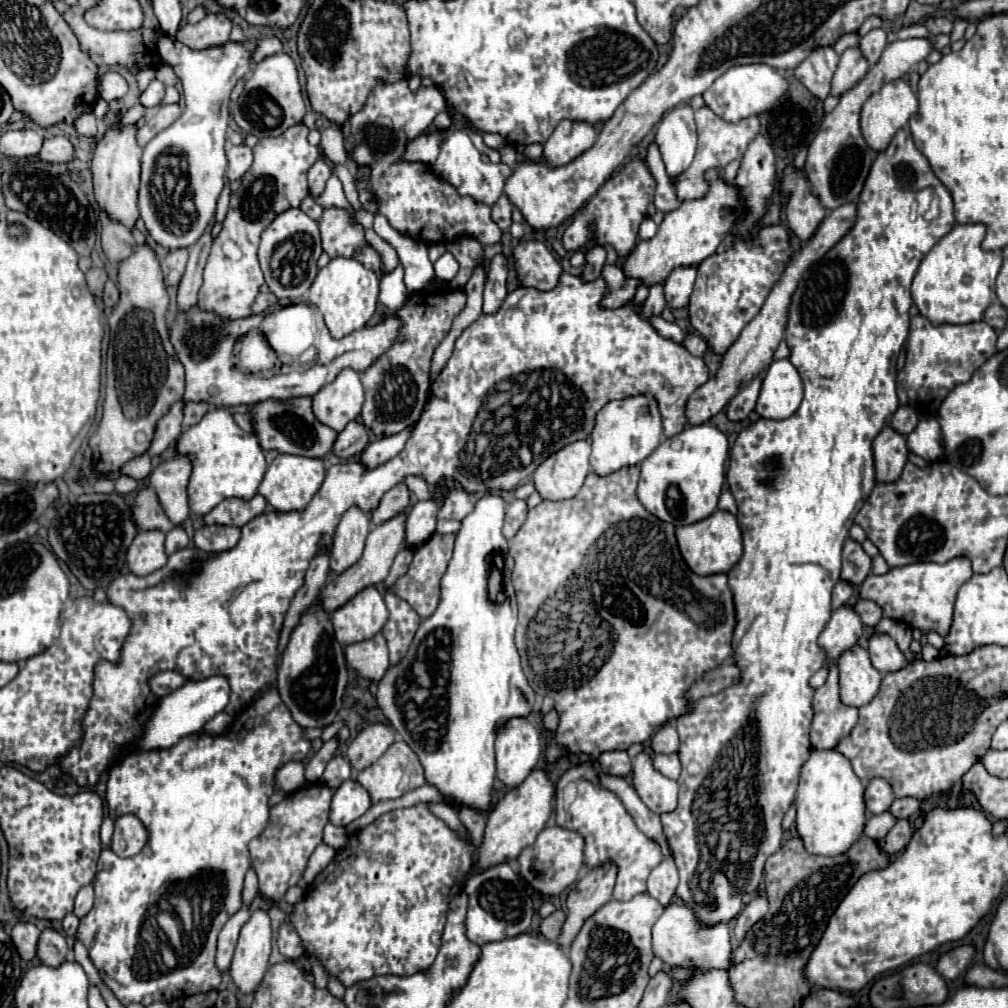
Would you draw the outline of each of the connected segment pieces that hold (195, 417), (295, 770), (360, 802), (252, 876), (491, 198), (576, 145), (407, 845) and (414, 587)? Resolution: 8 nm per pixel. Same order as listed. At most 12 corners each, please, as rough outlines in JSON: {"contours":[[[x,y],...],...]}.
{"contours":[[[189,402],[183,408],[183,426],[197,424],[209,408],[207,402]],[[303,762],[277,770],[277,786],[295,792],[305,782]],[[357,780],[333,794],[329,822],[347,826],[371,806]],[[251,868],[245,874],[243,902],[251,904],[257,896],[257,874]],[[453,130],[431,170],[459,194],[493,206],[511,168],[483,162]],[[561,120],[543,144],[563,166],[595,144],[589,122]],[[427,804],[351,834],[287,922],[345,988],[427,970],[473,864]],[[455,534],[423,542],[393,592],[427,618],[435,612]]]}

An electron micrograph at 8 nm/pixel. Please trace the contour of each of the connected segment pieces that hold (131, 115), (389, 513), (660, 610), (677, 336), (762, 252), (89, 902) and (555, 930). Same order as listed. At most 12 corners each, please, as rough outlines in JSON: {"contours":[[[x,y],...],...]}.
{"contours":[[[143,104],[131,106],[121,124],[139,122],[147,114]],[[405,484],[393,486],[371,512],[379,526],[411,508]],[[639,468],[509,540],[521,668],[593,760],[731,658]],[[651,316],[649,324],[663,338],[683,342],[683,330],[677,324]],[[789,228],[705,258],[687,312],[727,352],[789,256]],[[83,886],[75,898],[75,914],[83,918],[93,906],[93,886]],[[555,910],[541,922],[541,934],[557,940],[565,912]]]}

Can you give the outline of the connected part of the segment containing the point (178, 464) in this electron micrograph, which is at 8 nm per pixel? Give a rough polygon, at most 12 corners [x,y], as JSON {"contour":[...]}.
{"contour":[[173,456],[149,476],[159,504],[175,526],[189,518],[191,462]]}

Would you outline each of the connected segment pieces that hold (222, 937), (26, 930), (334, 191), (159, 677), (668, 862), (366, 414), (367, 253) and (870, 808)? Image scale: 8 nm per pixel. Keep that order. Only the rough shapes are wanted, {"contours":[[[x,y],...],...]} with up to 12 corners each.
{"contours":[[[243,906],[219,932],[217,964],[219,972],[229,970],[239,930],[249,918]],[[17,922],[11,940],[19,956],[35,956],[41,930],[31,922]],[[339,178],[329,180],[319,198],[321,206],[349,208]],[[157,672],[149,688],[163,698],[185,682],[179,672]],[[667,856],[647,878],[647,894],[663,906],[679,884],[677,866]],[[463,288],[421,290],[393,312],[399,338],[365,372],[377,438],[417,422],[435,348]],[[373,246],[355,252],[355,260],[381,276],[381,260]],[[869,780],[865,808],[871,814],[889,810],[895,800],[891,784]]]}

